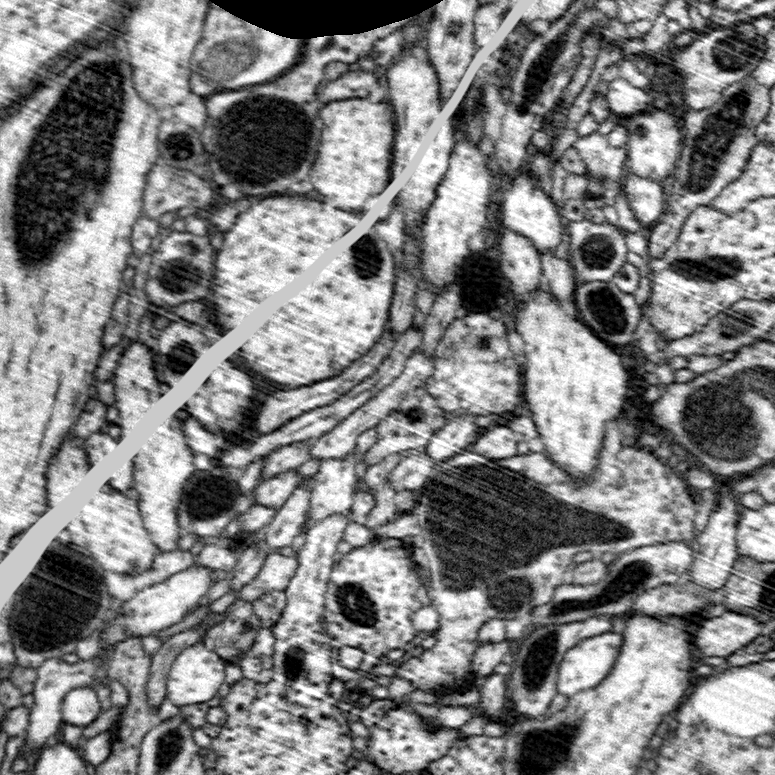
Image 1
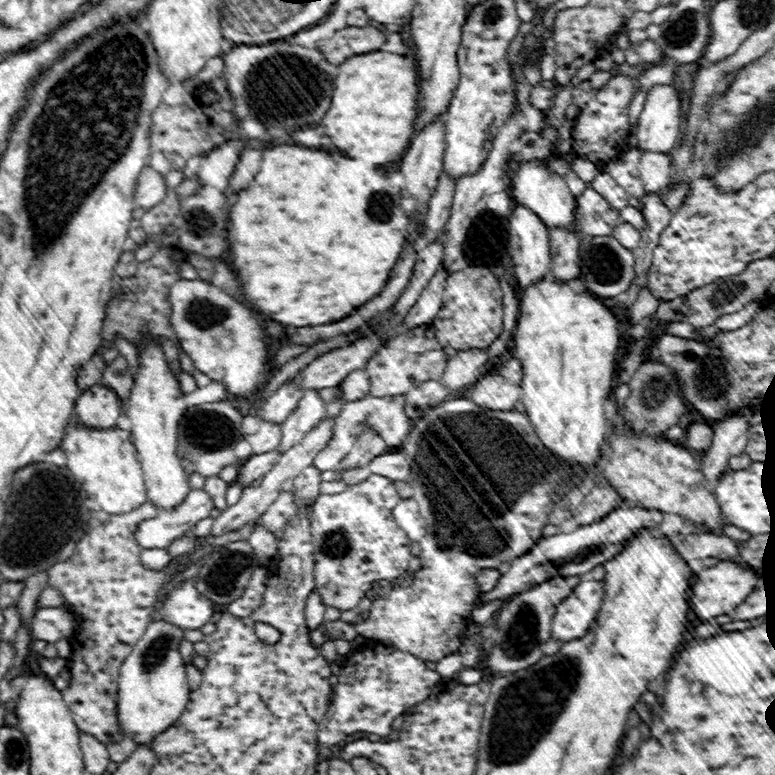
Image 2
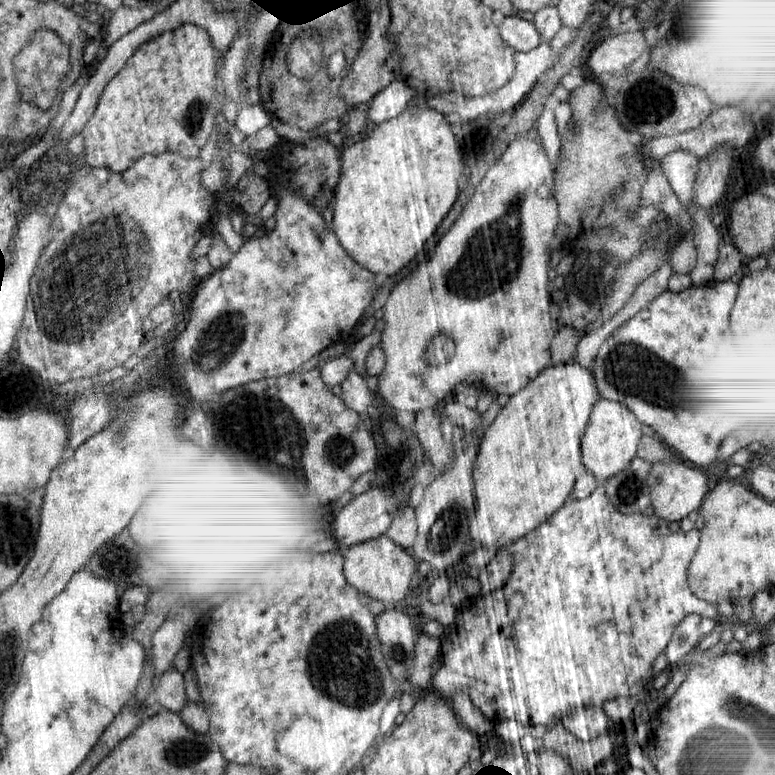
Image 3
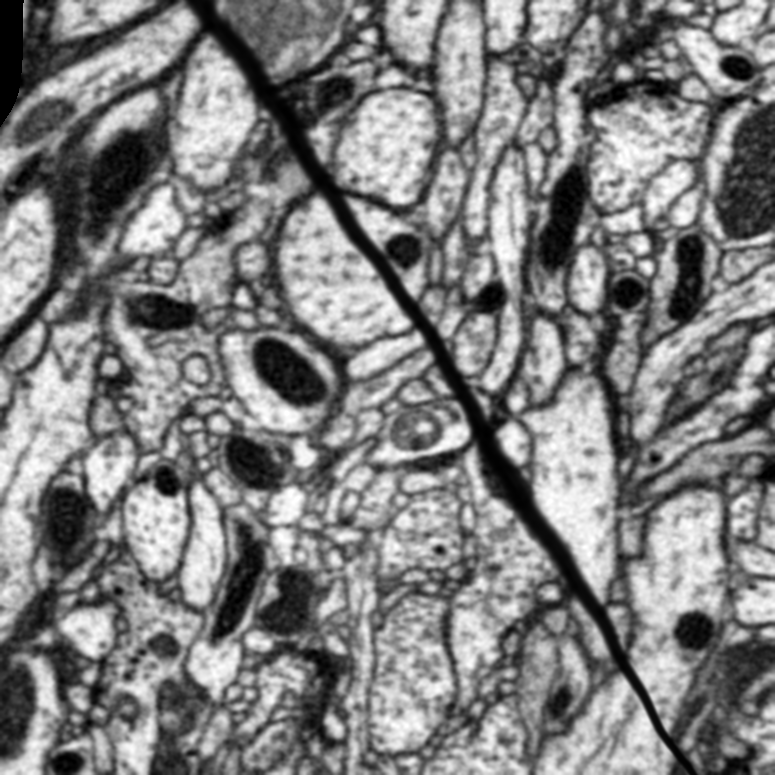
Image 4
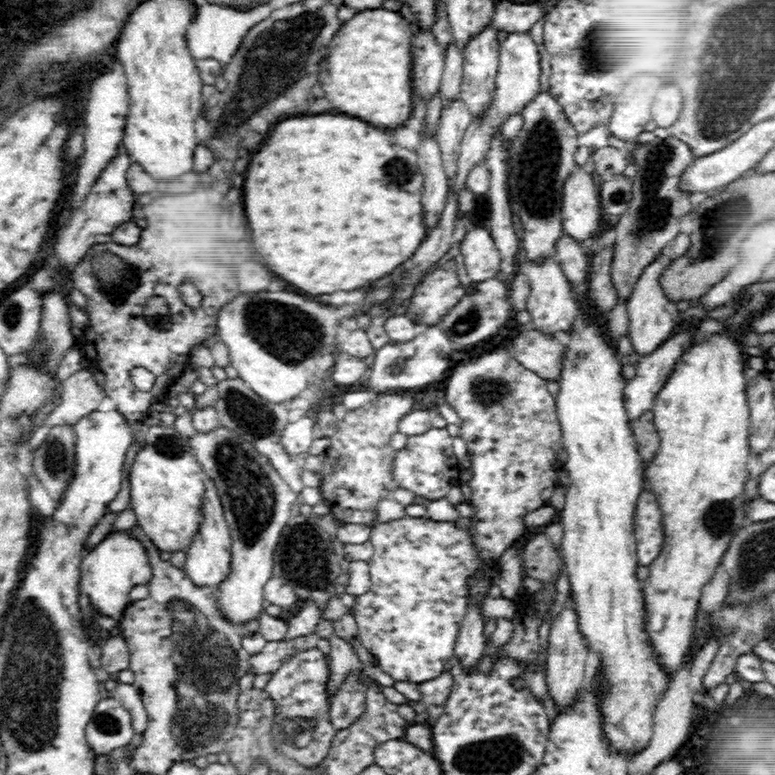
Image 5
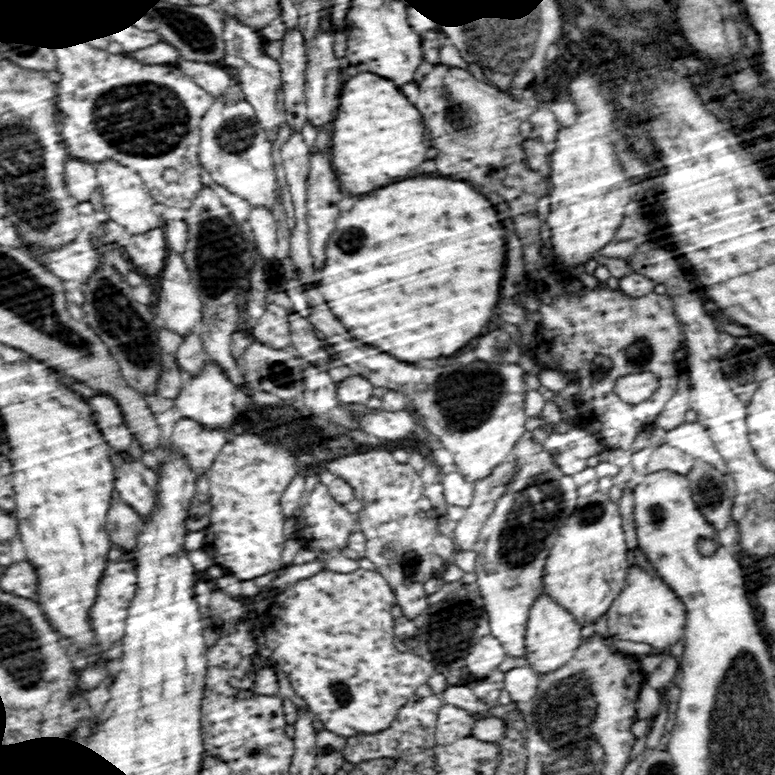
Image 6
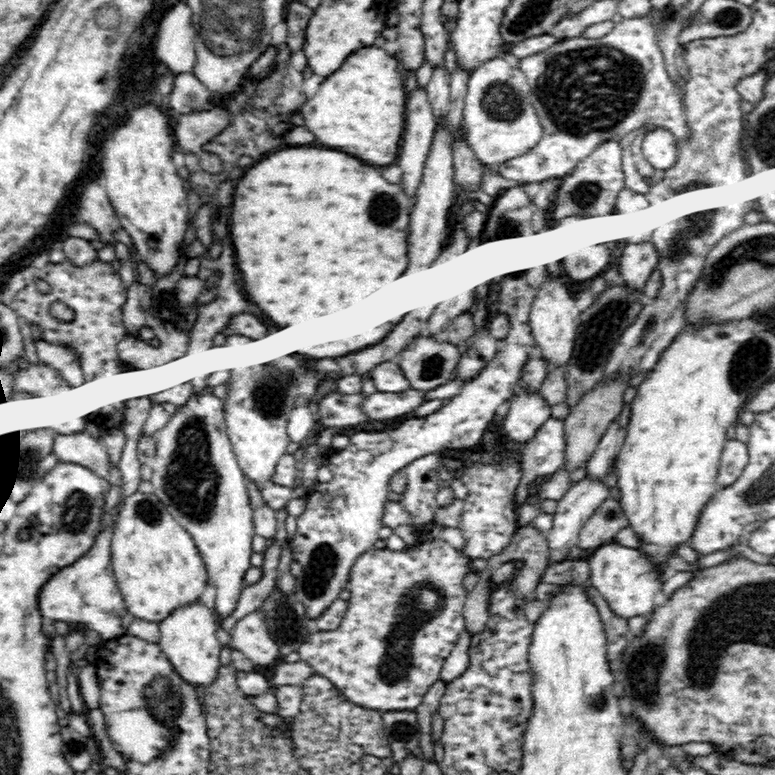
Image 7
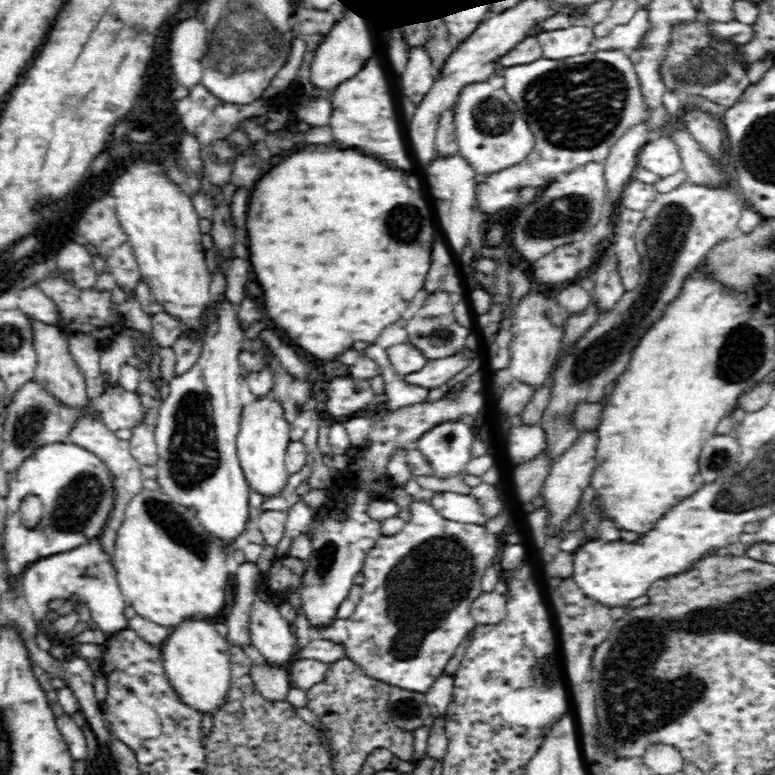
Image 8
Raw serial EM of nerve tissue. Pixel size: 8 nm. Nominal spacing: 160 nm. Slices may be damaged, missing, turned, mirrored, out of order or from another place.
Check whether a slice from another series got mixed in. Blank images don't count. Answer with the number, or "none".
3

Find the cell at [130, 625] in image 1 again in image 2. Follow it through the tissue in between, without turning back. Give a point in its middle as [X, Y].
[157, 532]

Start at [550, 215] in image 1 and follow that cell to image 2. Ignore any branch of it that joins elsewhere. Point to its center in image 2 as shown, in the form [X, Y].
[547, 194]

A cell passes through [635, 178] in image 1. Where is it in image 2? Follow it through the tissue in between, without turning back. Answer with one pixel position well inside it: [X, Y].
[656, 169]

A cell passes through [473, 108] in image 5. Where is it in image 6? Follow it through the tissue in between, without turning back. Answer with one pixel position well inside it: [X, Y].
[245, 49]

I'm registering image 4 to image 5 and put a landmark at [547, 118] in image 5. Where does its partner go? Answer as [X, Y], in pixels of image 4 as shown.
[564, 209]

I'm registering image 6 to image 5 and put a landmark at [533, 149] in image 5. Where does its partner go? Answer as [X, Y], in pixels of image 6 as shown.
[214, 220]

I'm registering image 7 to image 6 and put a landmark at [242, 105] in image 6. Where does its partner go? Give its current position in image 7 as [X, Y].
[494, 77]

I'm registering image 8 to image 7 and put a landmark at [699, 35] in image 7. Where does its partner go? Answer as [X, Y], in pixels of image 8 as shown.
[697, 49]

